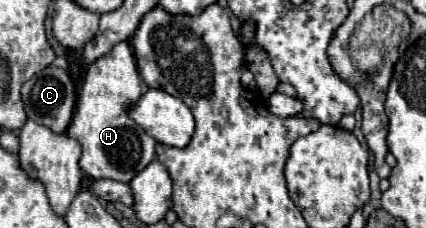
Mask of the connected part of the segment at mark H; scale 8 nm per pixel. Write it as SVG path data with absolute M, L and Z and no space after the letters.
M118 42L86 72L76 112L66 134L80 142L80 168L88 176L110 178L128 184L156 158L156 140L150 138L130 116L126 116L126 108L130 108L140 96L140 76L128 42Z

